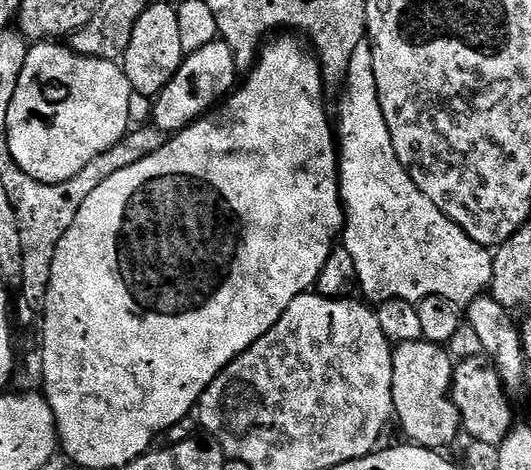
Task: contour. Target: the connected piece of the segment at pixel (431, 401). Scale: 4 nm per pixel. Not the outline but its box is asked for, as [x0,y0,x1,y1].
[392,341,461,450]

